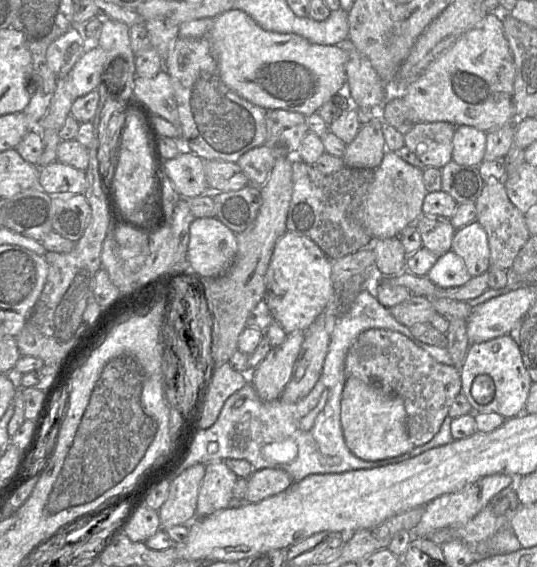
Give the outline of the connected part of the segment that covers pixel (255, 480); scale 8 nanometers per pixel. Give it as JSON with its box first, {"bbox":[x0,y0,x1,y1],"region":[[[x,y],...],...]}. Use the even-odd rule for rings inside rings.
{"bbox":[245,469,293,503],"region":[[[282,469],[255,470],[248,478],[245,500],[248,503],[260,502],[286,490],[293,482],[293,478]]]}

